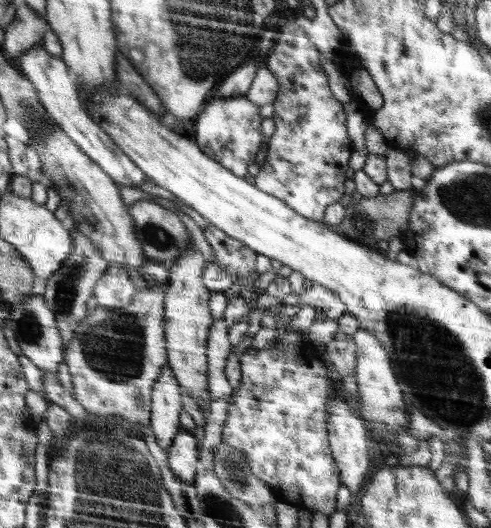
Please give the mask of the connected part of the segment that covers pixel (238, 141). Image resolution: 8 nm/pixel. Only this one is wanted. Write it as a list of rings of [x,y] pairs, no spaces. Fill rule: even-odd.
[[[244,96],[216,98],[205,104],[205,109],[195,123],[195,143],[209,157],[224,165],[239,177],[247,174],[247,168],[255,162],[255,154],[261,148],[261,116],[259,107]]]

